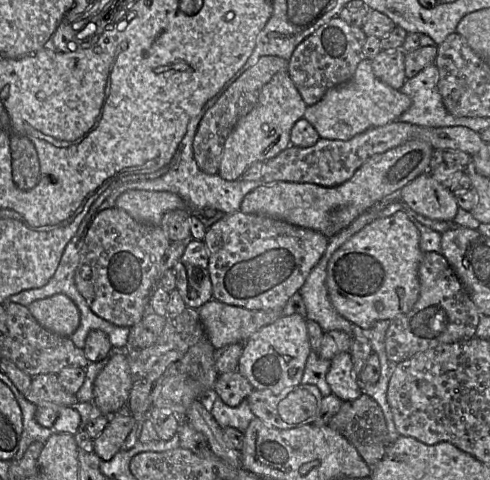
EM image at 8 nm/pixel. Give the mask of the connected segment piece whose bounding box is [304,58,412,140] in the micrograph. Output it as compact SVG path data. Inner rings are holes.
M364 58L350 80L330 88L319 102L307 106L304 117L321 138L350 140L368 129L397 120L411 103L409 96L379 80L373 72L372 61Z

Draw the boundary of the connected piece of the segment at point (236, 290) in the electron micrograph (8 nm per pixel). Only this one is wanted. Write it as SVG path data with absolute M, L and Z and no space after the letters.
M239 211L225 214L208 227L203 242L208 250L213 299L249 310L271 310L283 308L292 295L299 293L309 273L324 254L328 238L318 231Z

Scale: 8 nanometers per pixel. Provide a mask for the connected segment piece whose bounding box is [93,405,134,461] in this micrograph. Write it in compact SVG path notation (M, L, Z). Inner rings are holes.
M128 405L109 417L109 422L102 433L93 439L94 452L101 460L111 460L122 449L122 445L131 432L134 419Z

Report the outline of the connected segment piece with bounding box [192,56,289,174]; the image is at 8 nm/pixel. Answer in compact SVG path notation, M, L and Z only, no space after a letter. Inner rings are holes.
M262 56L247 69L228 89L221 94L216 103L206 111L199 122L193 139L193 156L198 167L207 174L216 174L221 163L224 143L238 123L257 104L262 88L279 72L288 71L289 62L279 56Z

